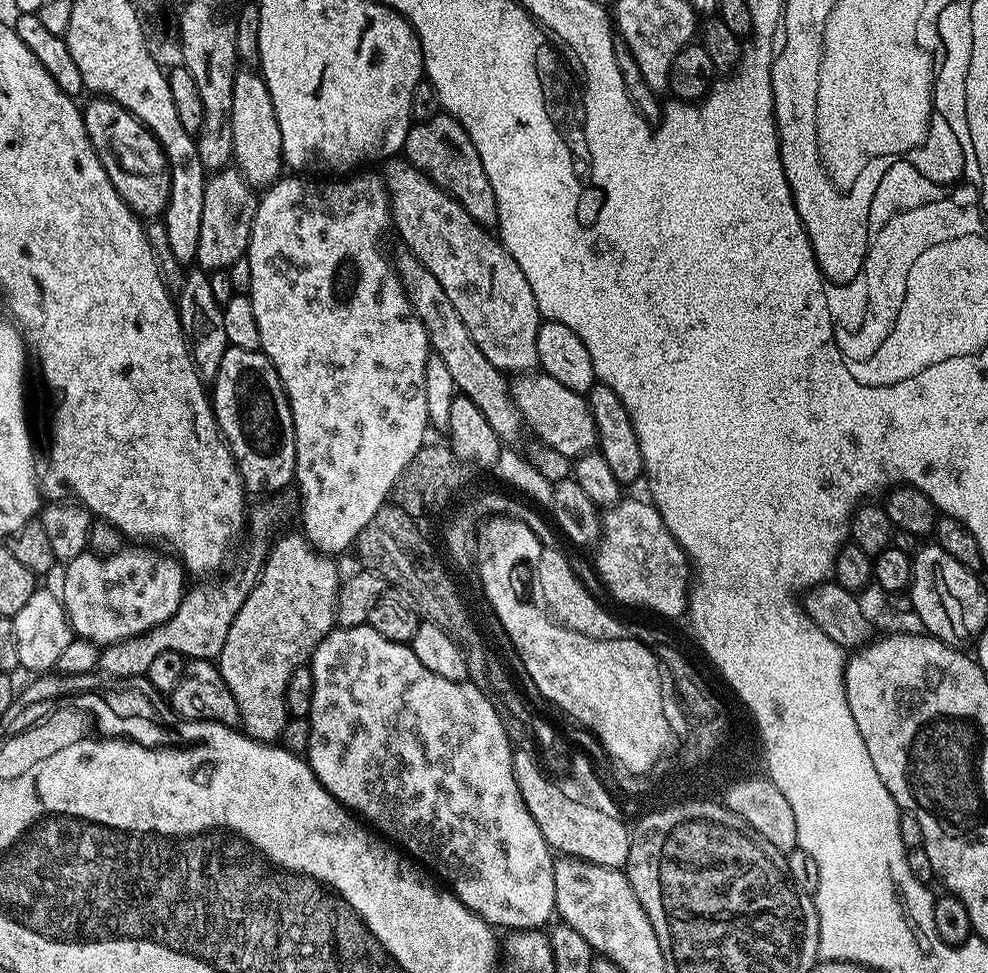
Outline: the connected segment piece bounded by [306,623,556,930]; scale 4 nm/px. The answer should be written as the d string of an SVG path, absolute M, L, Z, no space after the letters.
M367 623L357 628L333 627L328 637L316 649L310 667L314 678L314 702L312 713L307 716L312 724L312 733L306 759L324 789L357 817L367 821L377 833L399 845L409 857L415 858L429 869L432 867L431 871L451 892L470 911L477 912L489 924L500 930L543 929L545 927L543 924L547 925L556 912L554 853L549 848L546 838L542 838L542 830L538 830L538 824L534 822L534 818L530 818L530 812L526 810L526 804L518 794L517 782L512 773L514 744L508 741L508 732L504 729L505 721L500 713L494 710L494 706L490 706L488 699L476 689L475 683L454 683L446 678L438 678L438 674L426 670L426 666L418 662L414 650L408 644L399 644L382 638L382 634L378 634L378 630L374 630Z

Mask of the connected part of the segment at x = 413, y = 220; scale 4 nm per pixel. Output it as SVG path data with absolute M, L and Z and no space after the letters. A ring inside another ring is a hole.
M392 158L383 165L382 175L384 183L388 185L388 192L392 202L392 214L394 217L394 226L400 230L401 236L404 238L404 244L413 252L415 259L426 270L430 270L430 274L434 274L434 278L438 280L438 286L442 286L445 291L446 298L450 300L450 306L454 306L454 310L458 310L458 314L462 318L462 323L466 325L466 330L470 330L470 338L474 338L474 342L482 350L482 354L486 354L486 358L495 368L499 368L505 374L528 374L537 367L538 364L538 346L536 339L538 338L538 330L542 323L542 317L538 310L538 302L534 302L534 290L530 290L530 282L526 282L526 274L522 274L522 270L518 270L518 262L514 262L514 258L510 253L505 252L499 243L487 240L485 233L479 224L475 224L465 210L456 200L452 199L443 189L432 183L423 173L413 168L407 160L403 158Z

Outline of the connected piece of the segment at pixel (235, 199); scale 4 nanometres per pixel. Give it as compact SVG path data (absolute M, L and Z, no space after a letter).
M225 166L205 179L202 194L202 230L198 230L195 263L204 270L228 270L246 256L258 196L239 167Z

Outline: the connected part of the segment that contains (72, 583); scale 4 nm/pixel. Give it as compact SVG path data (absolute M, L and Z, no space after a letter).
M89 550L63 565L62 603L64 612L68 615L68 625L79 639L88 640L95 646L123 644L125 640L133 640L136 636L167 623L178 610L180 600L186 591L183 569L177 563L155 560L144 552L128 551L122 550L113 556L103 557Z

